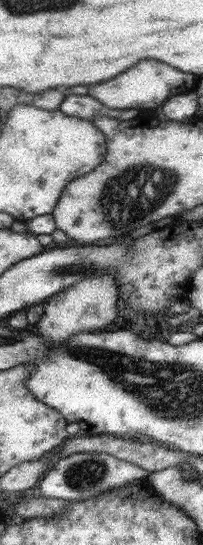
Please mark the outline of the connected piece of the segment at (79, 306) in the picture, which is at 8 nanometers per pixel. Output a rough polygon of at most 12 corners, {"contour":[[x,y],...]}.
{"contour":[[117,275],[82,279],[44,303],[31,329],[50,346],[110,329]]}

